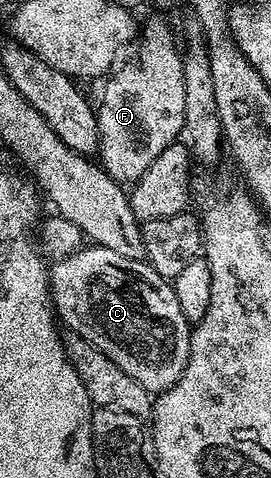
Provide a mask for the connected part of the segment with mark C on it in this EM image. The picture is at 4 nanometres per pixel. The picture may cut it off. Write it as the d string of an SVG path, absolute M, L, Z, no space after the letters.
M84 245L74 255L51 264L48 286L59 322L63 326L65 323L71 334L80 335L87 343L106 353L106 357L110 357L122 373L130 373L138 385L157 395L168 391L180 380L189 360L192 325L182 313L173 284L162 278L146 261L122 257L122 253L114 253L114 249Z

